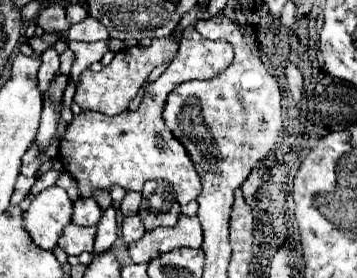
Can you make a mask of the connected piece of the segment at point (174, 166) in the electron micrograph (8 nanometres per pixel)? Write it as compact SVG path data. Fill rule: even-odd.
M190 25L190 27L184 29L178 55L166 67L166 71L154 83L150 83L146 87L142 103L140 103L140 107L136 111L126 111L126 113L114 115L114 117L108 117L108 115L98 113L98 111L82 111L80 115L76 115L72 119L72 123L68 123L66 133L64 133L62 141L60 141L60 161L62 161L64 169L78 181L80 195L82 197L90 197L92 189L110 189L112 185L120 185L126 191L140 193L146 181L162 179L172 185L172 189L178 195L178 203L180 205L186 205L188 201L196 199L200 195L200 191L202 191L202 179L200 179L200 175L198 175L198 171L194 167L194 161L188 155L186 147L168 129L168 125L166 125L166 121L162 117L162 111L164 111L164 105L166 105L166 97L180 83L186 83L186 81L192 81L192 79L210 79L216 73L222 73L230 63L232 63L232 47L230 47L228 41L204 39L196 31L196 27Z

